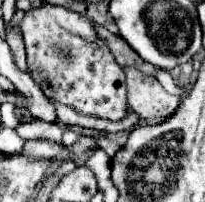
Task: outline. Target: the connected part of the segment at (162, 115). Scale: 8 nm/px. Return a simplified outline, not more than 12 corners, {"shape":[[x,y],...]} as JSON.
{"shape":[[123,71],[129,107],[143,119],[167,119],[179,107],[155,77]]}

